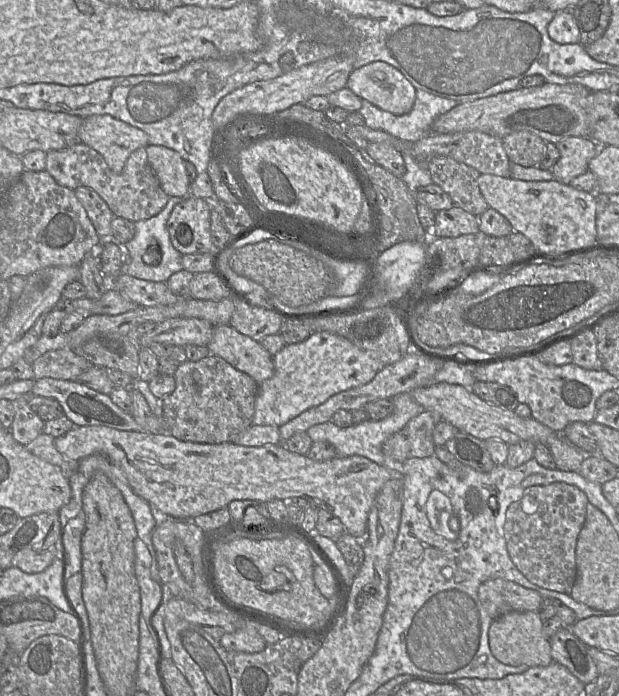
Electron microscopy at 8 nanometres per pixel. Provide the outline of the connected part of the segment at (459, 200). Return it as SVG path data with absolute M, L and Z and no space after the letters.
M433 157L429 162L432 180L452 199L455 206L479 217L488 208L479 185L476 169L450 157Z

